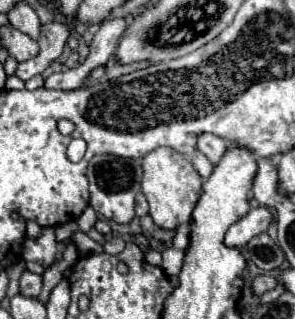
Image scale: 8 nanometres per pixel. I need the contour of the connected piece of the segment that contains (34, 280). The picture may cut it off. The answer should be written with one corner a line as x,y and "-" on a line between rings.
25,270
21,274
21,294
25,296
39,296
41,288
43,288
43,278
39,274
33,274
29,270

